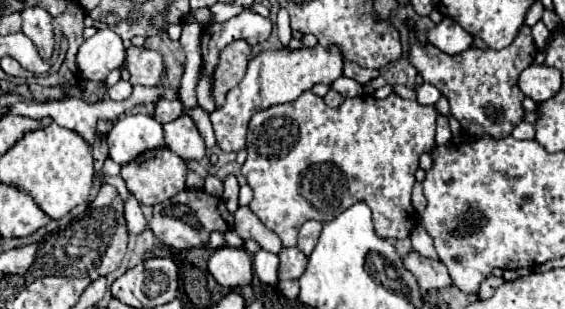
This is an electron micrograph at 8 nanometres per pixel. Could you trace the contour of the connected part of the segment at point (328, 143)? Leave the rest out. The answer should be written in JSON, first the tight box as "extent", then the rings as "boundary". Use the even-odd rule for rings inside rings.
{"extent":[241,91,435,247],"boundary":[[[305,91],[293,103],[259,111],[249,121],[249,155],[241,169],[249,187],[253,189],[253,201],[249,203],[249,209],[269,231],[281,237],[283,247],[295,247],[297,233],[305,221],[317,219],[327,223],[361,199],[373,211],[377,235],[385,239],[405,239],[415,227],[411,187],[415,183],[419,155],[435,149],[435,119],[435,107],[423,107],[415,99],[401,99],[395,93],[385,99],[373,99],[367,95],[353,97],[345,99],[341,107],[331,109],[321,97]]]}

